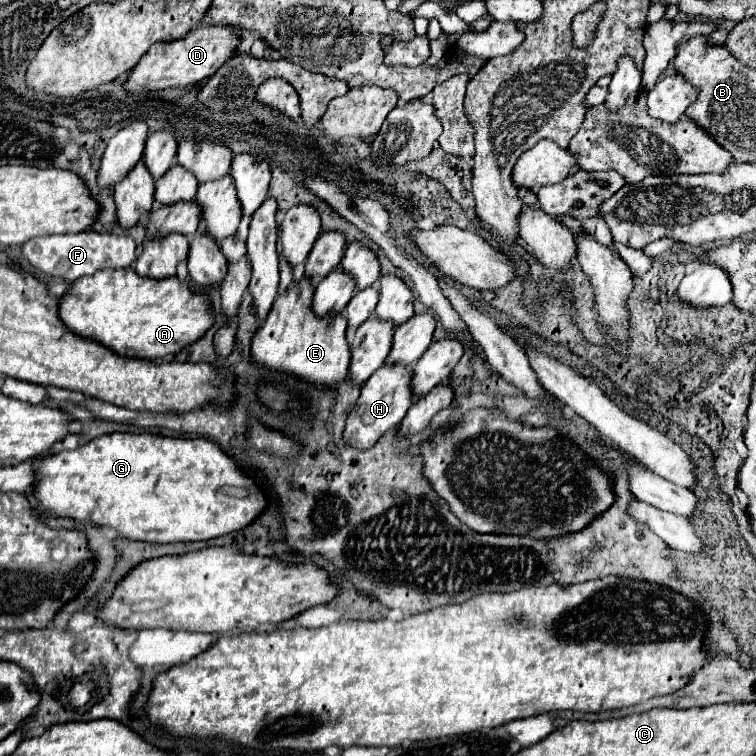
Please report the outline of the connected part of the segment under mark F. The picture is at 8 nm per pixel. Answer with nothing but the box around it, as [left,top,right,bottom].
[23,232,137,282]

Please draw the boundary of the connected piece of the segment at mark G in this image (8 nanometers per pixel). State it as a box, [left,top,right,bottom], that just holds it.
[35,434,267,542]

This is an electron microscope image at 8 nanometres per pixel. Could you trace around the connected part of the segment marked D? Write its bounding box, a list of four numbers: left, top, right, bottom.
[125,24,241,92]

